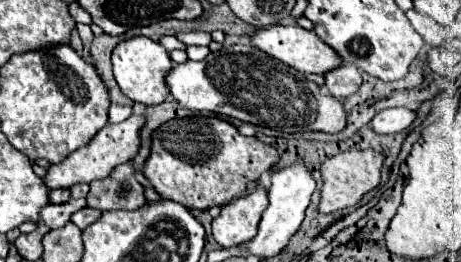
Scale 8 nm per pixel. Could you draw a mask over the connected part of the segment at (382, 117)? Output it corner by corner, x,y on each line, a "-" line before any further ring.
398,107
398,109
386,109
378,113
370,125
376,133
400,133
408,129
414,121
416,121
416,111

